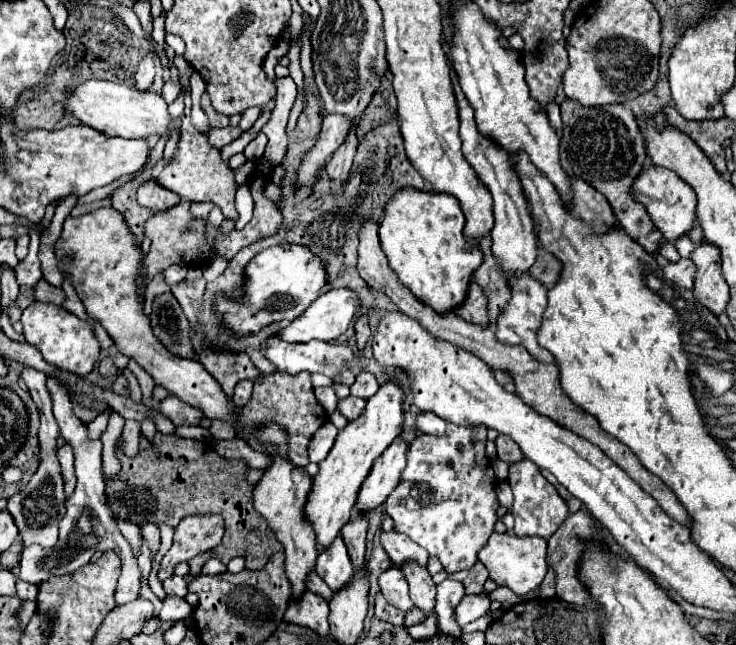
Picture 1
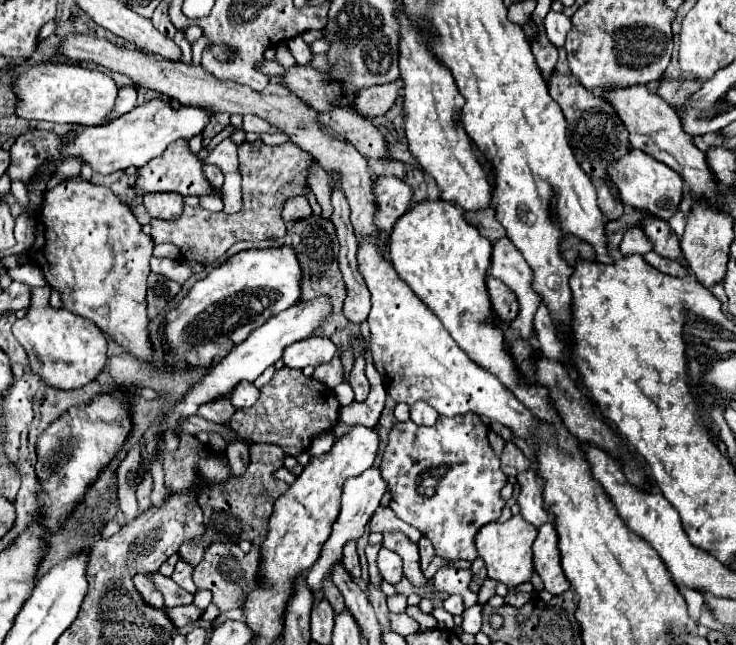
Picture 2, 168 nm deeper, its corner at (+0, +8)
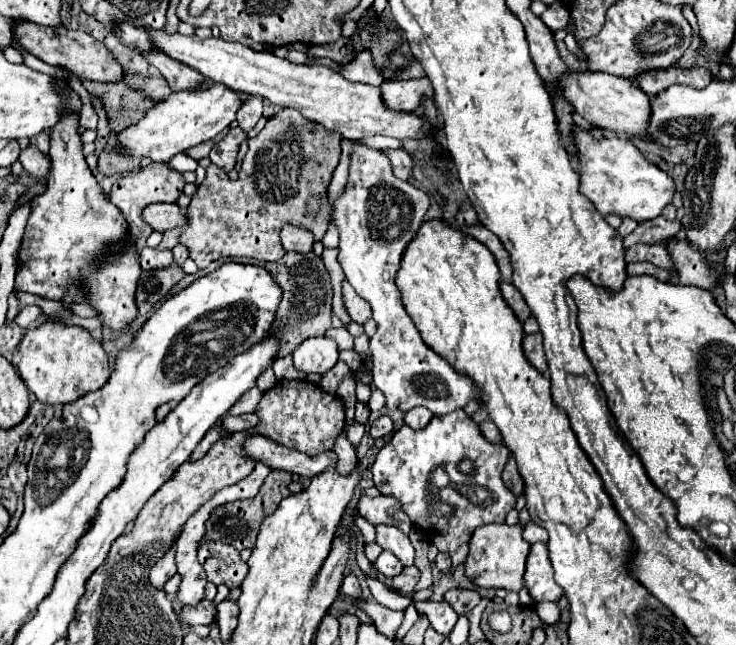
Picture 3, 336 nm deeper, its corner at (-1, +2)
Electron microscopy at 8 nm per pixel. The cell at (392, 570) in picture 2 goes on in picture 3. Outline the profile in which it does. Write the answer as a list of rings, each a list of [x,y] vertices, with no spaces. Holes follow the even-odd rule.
[[[383,551],[383,553],[377,557],[375,567],[377,567],[385,577],[395,577],[395,575],[403,569],[403,565],[397,563],[397,557],[395,557],[395,555],[389,555],[389,551]]]

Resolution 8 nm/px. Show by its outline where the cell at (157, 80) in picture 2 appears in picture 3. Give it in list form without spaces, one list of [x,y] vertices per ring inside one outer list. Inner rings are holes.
[[[25,21],[21,25],[13,25],[11,31],[13,31],[13,37],[17,39],[17,43],[27,53],[39,57],[41,61],[45,61],[49,65],[61,65],[79,77],[85,75],[85,77],[97,79],[97,81],[119,81],[125,77],[125,71],[121,69],[117,59],[109,51],[105,51],[105,45],[95,41],[91,35],[87,35],[83,31],[69,31],[65,27],[51,29],[51,27],[41,27],[41,25],[29,23],[29,21]]]

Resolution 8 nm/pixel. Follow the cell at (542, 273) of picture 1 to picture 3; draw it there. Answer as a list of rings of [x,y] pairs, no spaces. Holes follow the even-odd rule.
[[[657,217],[657,219],[649,219],[645,223],[639,223],[639,227],[625,237],[625,247],[637,245],[637,243],[659,243],[659,241],[667,241],[677,237],[677,233],[681,231],[681,219],[669,221],[665,217]]]

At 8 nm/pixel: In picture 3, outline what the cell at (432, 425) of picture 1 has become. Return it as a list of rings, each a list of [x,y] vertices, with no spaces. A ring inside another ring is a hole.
[[[415,407],[413,411],[407,411],[405,413],[405,425],[413,427],[413,429],[423,429],[429,421],[431,421],[433,413],[425,407]]]

